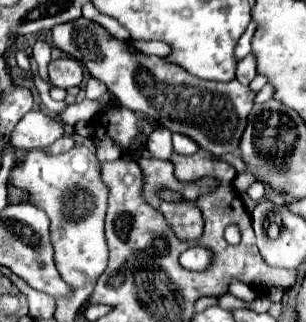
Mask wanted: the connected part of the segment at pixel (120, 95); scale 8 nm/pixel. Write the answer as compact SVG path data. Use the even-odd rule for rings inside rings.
M85 17L53 27L51 41L57 49L81 61L97 81L105 83L119 105L155 119L173 133L193 139L215 157L235 155L235 151L239 151L239 141L257 91L251 91L237 79L229 83L197 79L183 67L177 67L177 63L165 63L163 57L139 53L129 41L111 37L99 23Z

